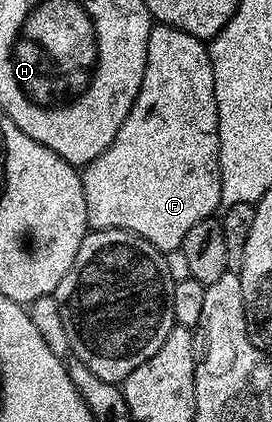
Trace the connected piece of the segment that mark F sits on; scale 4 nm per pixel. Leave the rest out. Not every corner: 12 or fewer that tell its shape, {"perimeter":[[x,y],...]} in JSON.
{"perimeter":[[151,29],[86,221],[163,252],[219,213],[210,52]]}

